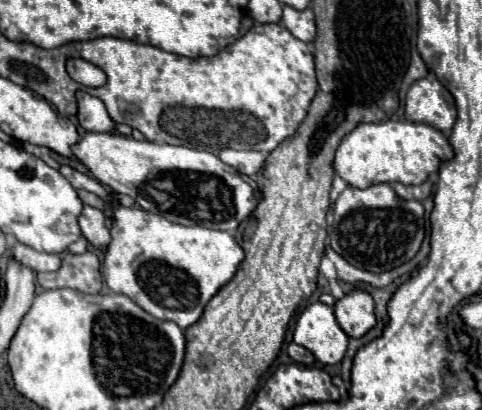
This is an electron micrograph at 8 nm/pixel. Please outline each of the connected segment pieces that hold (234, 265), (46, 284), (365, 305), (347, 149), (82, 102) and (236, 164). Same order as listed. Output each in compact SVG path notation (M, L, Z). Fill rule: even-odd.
M60 166L58 170L74 188L90 190L112 206L112 240L104 252L102 270L108 288L112 292L130 296L148 314L160 320L176 322L182 330L196 324L204 312L204 306L222 286L232 280L240 262L244 260L244 250L238 246L238 242L228 232L172 224L166 218L150 214L138 206L114 206L108 188L94 178L80 174L70 166Z
M86 250L84 254L64 252L62 266L56 272L40 272L38 284L44 290L72 288L84 294L98 294L102 288L100 260L92 250Z
M352 290L344 298L336 300L334 314L344 332L352 338L360 338L376 324L374 300L364 290Z
M394 122L356 126L340 144L334 158L334 170L348 184L356 188L368 188L378 182L422 184L432 172L438 172L440 164L454 158L454 148L448 138L430 124L422 122Z
M76 92L78 98L78 122L86 132L114 132L116 122L110 118L104 102L88 92Z
M222 150L220 152L220 160L232 168L236 168L240 174L246 176L256 176L258 170L264 166L266 156L262 152L236 152L236 150Z

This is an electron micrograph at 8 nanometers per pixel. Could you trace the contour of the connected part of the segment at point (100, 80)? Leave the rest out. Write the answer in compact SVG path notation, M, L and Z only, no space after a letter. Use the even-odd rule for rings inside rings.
M70 60L68 64L68 74L82 86L100 86L104 84L106 76L100 74L100 68L98 66L92 66L92 64L86 64L84 60Z

